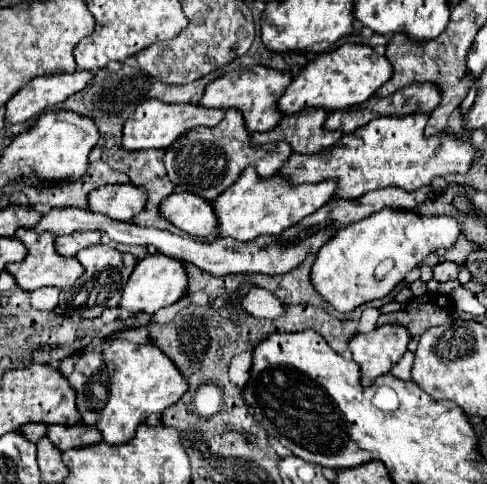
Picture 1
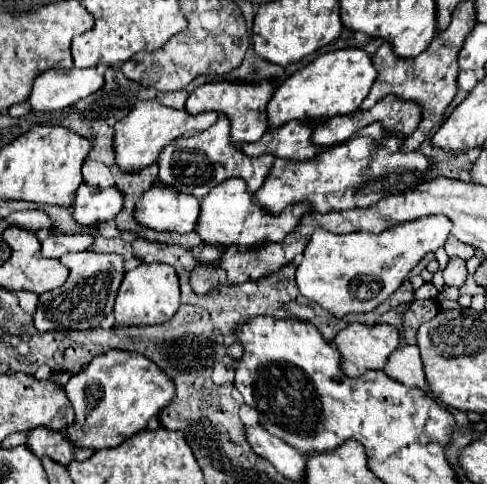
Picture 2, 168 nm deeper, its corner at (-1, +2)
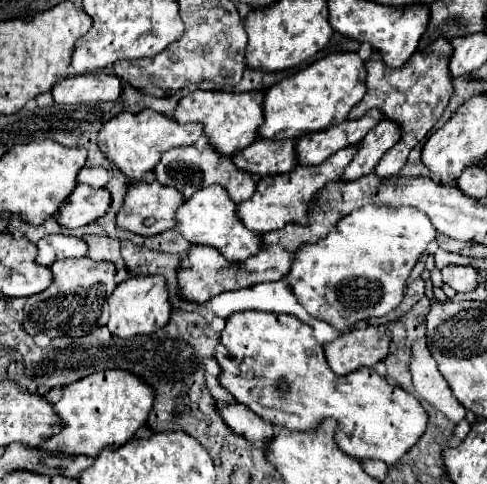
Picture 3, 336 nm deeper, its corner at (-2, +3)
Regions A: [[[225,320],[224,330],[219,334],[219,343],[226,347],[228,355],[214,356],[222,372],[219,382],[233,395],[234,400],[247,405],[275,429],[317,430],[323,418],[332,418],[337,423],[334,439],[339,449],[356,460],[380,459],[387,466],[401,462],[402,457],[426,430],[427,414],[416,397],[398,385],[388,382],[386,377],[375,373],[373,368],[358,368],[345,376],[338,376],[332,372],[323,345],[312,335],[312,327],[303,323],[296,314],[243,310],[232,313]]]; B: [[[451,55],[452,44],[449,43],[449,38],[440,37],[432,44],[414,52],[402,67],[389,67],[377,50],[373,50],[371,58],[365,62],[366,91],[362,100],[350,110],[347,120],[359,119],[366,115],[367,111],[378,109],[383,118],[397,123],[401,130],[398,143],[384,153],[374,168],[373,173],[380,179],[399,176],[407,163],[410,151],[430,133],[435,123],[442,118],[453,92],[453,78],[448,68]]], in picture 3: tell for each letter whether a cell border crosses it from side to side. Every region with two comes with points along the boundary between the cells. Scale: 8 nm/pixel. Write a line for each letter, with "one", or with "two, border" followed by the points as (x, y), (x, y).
A: one
B: one

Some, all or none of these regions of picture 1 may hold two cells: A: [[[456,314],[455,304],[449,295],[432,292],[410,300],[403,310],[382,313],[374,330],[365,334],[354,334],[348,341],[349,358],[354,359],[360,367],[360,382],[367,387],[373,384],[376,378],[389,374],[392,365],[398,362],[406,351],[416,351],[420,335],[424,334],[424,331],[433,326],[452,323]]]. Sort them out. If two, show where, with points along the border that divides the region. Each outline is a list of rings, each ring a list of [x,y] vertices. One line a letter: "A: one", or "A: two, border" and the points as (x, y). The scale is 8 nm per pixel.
A: two, border (377, 326), (385, 323), (400, 325), (407, 332), (409, 338), (407, 350)

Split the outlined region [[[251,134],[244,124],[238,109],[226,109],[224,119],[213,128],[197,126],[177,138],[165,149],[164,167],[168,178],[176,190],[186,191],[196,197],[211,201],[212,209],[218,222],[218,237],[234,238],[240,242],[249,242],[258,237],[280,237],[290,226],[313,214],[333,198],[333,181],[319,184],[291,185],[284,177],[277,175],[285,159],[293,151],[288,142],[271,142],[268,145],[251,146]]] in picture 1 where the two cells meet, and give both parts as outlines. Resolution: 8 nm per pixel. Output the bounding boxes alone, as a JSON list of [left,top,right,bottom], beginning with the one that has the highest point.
[[163,109,293,201],[211,169,333,242]]

